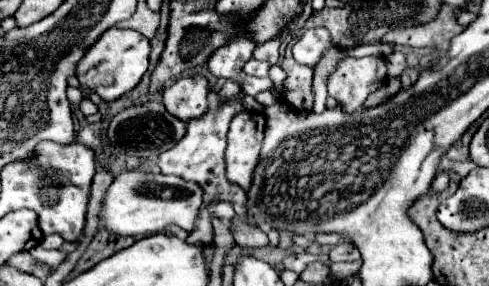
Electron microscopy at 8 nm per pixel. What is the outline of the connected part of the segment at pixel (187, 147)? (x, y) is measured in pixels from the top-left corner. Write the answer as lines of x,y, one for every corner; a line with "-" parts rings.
232,98
228,102
220,102
214,108
208,108
208,112
196,120
190,120
186,126
186,134
184,138
170,150
162,152
158,158
158,168
162,174
174,174
180,176
184,180
196,180
204,186
204,202
210,204
214,200
228,200
234,204
236,212
240,218
248,216
246,210
246,202
248,198
244,190
240,190
240,186
232,186
232,182
228,182
224,178
224,150
226,150
226,132
230,126
230,120
242,112
242,104
238,102
238,98

